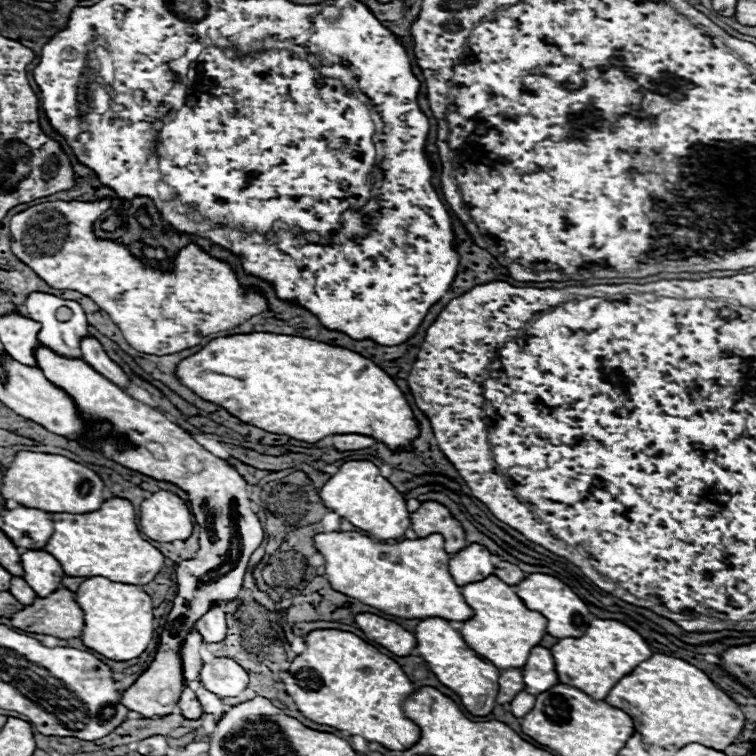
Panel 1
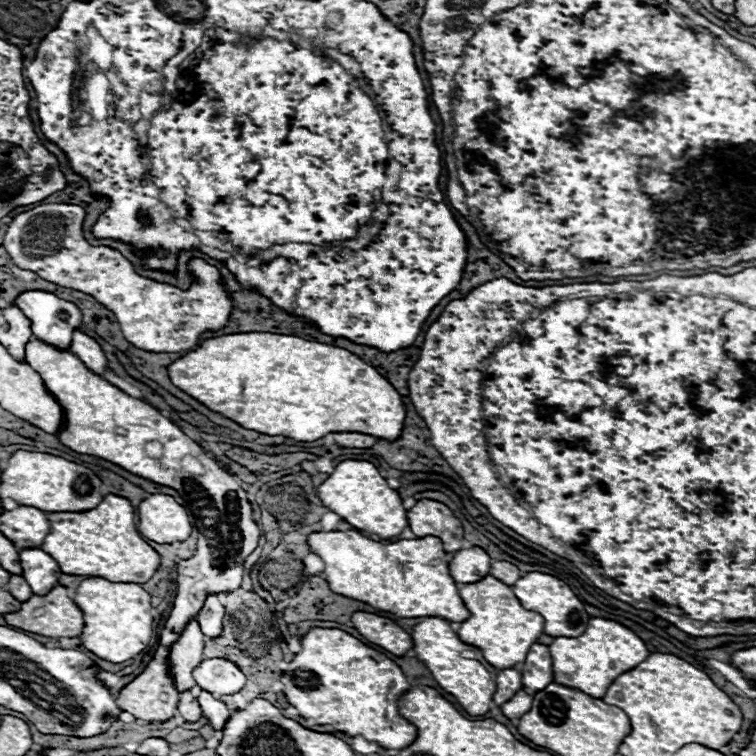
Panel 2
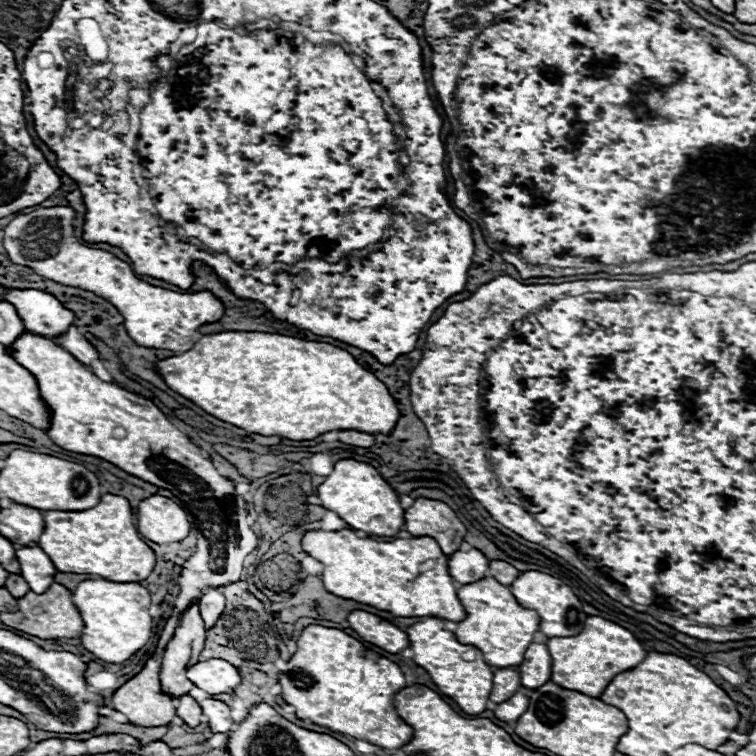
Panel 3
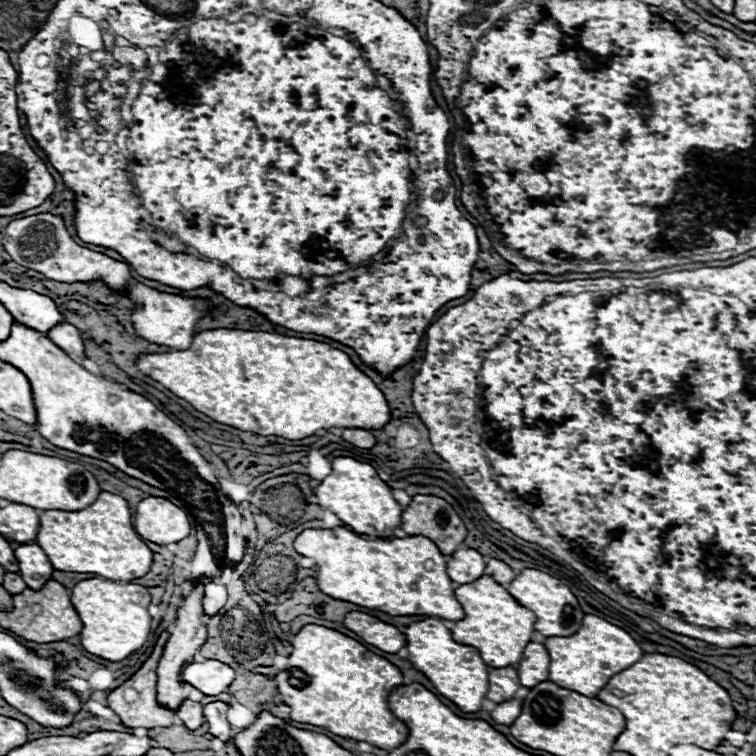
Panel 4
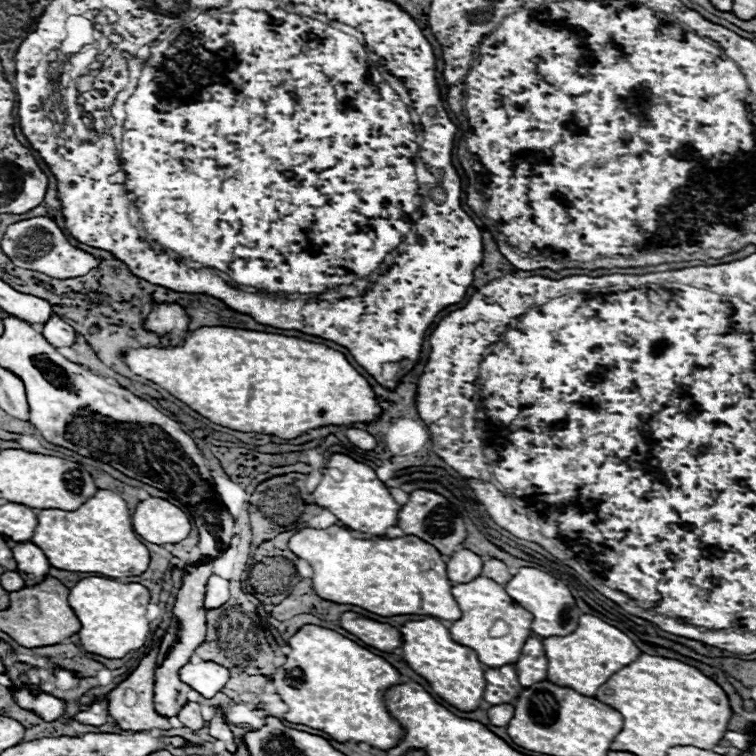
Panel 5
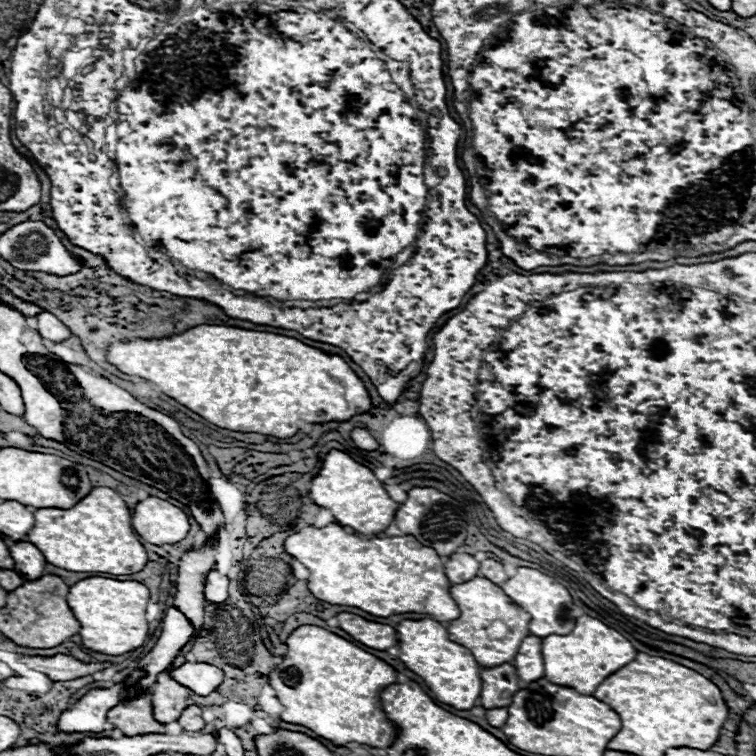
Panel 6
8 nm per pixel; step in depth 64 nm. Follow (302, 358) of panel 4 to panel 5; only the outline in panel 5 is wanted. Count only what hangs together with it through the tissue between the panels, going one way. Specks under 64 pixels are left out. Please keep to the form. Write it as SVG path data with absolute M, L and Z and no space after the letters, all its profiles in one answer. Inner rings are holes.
M202 326L190 332L178 346L140 346L126 350L122 354L122 362L132 374L138 374L162 386L168 394L172 394L204 418L210 418L210 422L238 432L258 432L292 440L312 428L328 424L350 426L354 422L370 422L380 414L374 390L354 370L344 354L300 338L226 326Z

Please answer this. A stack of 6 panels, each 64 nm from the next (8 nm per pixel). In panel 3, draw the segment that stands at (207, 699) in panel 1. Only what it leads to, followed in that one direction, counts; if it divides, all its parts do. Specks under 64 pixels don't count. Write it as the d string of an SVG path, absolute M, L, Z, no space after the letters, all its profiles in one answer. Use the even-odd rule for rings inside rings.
M208 698L208 700L200 702L200 706L202 706L202 714L206 716L208 726L210 726L210 730L212 730L214 734L218 734L218 732L220 732L220 734L228 734L228 732L232 730L230 708L228 708L224 702Z

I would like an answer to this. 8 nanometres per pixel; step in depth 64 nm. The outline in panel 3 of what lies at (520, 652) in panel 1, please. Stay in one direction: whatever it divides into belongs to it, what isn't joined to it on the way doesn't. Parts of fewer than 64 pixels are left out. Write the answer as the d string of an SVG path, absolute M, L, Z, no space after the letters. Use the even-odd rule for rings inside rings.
M484 576L478 582L464 584L458 588L456 594L466 610L466 618L458 622L458 628L454 630L456 640L460 640L460 644L476 646L482 652L486 664L492 668L518 666L528 644L532 644L532 636L538 630L540 616L536 616L536 612L520 608L510 588L500 586L500 582L492 580L492 576Z

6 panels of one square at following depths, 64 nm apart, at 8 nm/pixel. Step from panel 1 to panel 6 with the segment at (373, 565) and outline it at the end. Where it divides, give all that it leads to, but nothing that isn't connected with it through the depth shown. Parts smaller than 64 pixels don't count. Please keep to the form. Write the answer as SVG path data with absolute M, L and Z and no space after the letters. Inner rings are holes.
M328 524L324 528L306 526L284 540L284 552L310 570L308 588L318 600L360 608L380 618L418 612L438 622L450 622L460 616L448 590L442 558L434 548L422 546L410 534L364 540L340 524Z

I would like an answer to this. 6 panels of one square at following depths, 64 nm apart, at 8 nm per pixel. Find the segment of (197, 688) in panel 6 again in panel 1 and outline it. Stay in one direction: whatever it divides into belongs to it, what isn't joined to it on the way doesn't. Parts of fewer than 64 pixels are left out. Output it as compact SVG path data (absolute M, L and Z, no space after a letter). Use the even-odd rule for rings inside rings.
M214 658L200 670L200 682L220 698L238 696L248 686L246 670L230 658Z

